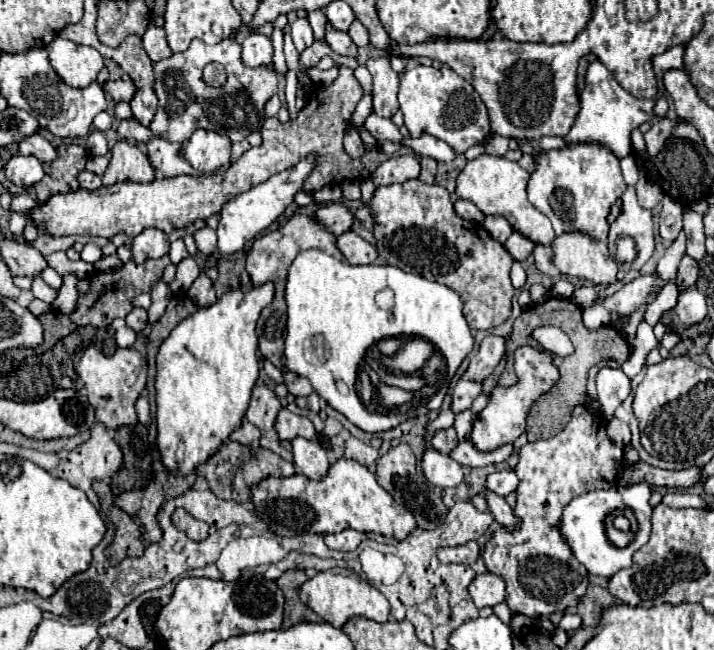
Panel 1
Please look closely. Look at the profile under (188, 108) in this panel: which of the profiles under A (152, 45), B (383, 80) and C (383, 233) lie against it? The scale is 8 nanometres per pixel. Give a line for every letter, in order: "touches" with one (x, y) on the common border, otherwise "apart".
A: touches (165, 58)
B: apart
C: apart

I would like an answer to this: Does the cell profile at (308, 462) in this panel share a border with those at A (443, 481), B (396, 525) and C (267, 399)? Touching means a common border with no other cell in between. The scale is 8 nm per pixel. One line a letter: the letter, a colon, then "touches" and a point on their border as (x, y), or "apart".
A: apart
B: touches (315, 479)
C: apart

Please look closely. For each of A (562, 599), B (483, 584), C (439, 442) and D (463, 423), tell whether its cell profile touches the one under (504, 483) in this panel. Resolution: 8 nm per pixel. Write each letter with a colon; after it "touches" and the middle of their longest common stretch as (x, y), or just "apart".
A: touches (518, 479)
B: apart
C: apart
D: apart

